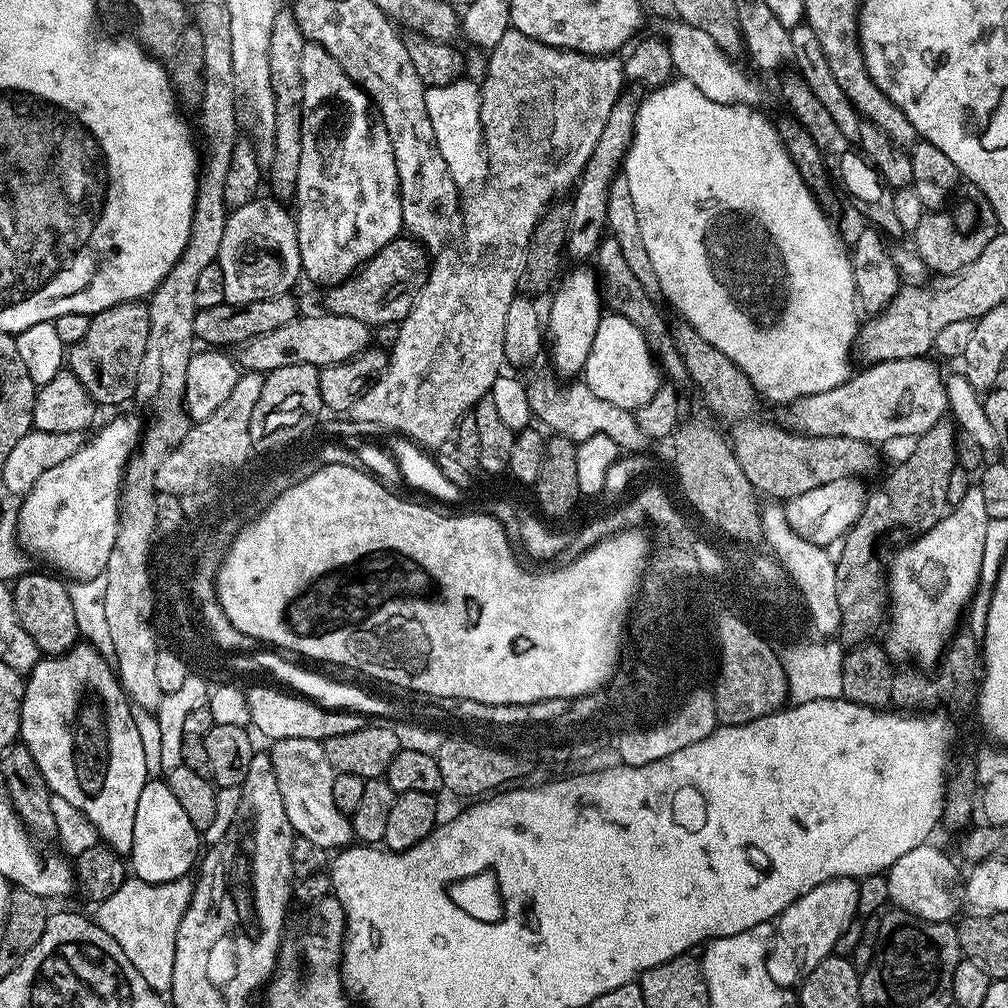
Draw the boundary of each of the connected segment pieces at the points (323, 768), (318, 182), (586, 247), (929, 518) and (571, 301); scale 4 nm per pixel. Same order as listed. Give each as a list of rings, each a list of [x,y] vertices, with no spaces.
[[[282,738],[271,741],[270,747],[278,790],[282,790],[282,804],[286,806],[286,818],[290,818],[293,833],[313,848],[339,850],[349,847],[354,840],[352,822],[338,806],[334,806],[337,773],[326,758],[323,743],[310,738]]]
[[[311,42],[305,43],[302,50],[302,158],[298,162],[295,204],[294,219],[303,275],[309,276],[316,284],[324,284],[323,286],[344,283],[359,269],[360,265],[365,264],[374,254],[378,254],[378,250],[382,250],[382,246],[386,246],[391,240],[395,240],[397,236],[401,235],[404,228],[398,166],[394,160],[394,146],[390,142],[390,134],[384,121],[380,119],[372,101],[369,100],[368,93],[345,74],[342,66],[338,66],[338,62],[324,47]]]
[[[631,90],[625,91],[610,110],[610,122],[602,130],[602,138],[598,138],[598,146],[594,146],[594,154],[590,154],[590,162],[586,162],[584,172],[570,196],[570,215],[568,217],[568,247],[566,256],[576,262],[588,262],[595,257],[596,248],[602,237],[609,231],[607,222],[608,187],[614,177],[623,169],[624,159],[628,157],[628,148],[636,135],[636,110],[638,96]]]
[[[951,419],[939,420],[926,434],[919,436],[917,449],[906,462],[895,465],[893,472],[884,480],[880,492],[869,491],[867,499],[863,502],[863,512],[857,518],[857,522],[842,537],[839,545],[840,556],[835,557],[836,562],[836,585],[838,586],[838,598],[840,599],[840,630],[838,640],[844,646],[855,646],[863,644],[869,639],[868,636],[876,627],[883,625],[886,620],[886,603],[888,599],[888,585],[886,583],[886,568],[876,557],[876,551],[880,548],[880,543],[887,536],[900,536],[903,532],[909,532],[909,537],[921,536],[923,532],[930,531],[931,528],[948,515],[950,511],[950,500],[948,504],[948,487],[952,484],[952,471],[958,468],[956,456],[956,438],[958,428]]]
[[[577,267],[561,279],[561,286],[552,297],[549,322],[546,327],[548,355],[555,368],[566,376],[579,375],[593,348],[594,334],[597,333],[600,319],[604,315],[604,303],[599,279],[593,269]]]

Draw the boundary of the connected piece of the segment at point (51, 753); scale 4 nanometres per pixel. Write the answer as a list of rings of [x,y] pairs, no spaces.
[[[77,642],[60,656],[38,661],[26,676],[20,740],[34,754],[52,794],[78,806],[108,847],[131,853],[138,798],[150,779],[149,753],[136,733],[129,694],[110,660],[89,643]]]

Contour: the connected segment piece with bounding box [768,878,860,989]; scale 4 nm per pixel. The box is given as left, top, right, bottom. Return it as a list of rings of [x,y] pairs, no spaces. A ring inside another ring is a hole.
[[[852,878],[827,880],[802,894],[778,917],[778,939],[768,954],[768,970],[770,978],[774,978],[780,988],[791,989],[799,985],[818,962],[833,955],[839,936],[856,916],[859,889],[859,883]]]

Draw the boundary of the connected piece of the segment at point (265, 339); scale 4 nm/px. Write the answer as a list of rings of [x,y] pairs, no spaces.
[[[325,311],[323,315],[324,316],[301,315],[297,319],[286,322],[286,326],[278,326],[266,334],[256,336],[253,340],[249,340],[247,344],[239,349],[239,367],[249,372],[259,372],[261,374],[267,374],[278,370],[282,366],[290,366],[291,364],[313,364],[316,368],[322,369],[331,364],[346,362],[352,359],[352,357],[362,354],[369,348],[369,325],[358,322],[358,318],[350,318],[349,316],[334,314],[330,311]]]

